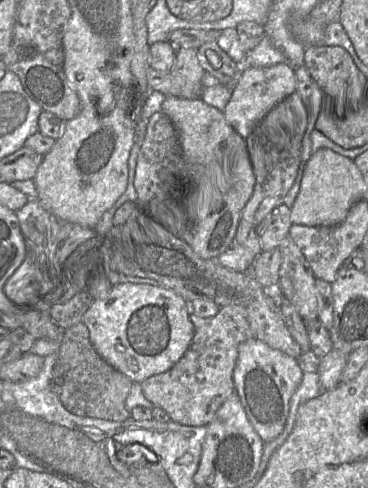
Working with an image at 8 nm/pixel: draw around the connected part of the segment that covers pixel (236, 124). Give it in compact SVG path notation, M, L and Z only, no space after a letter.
M287 63L270 67L254 67L242 72L224 108L223 116L233 136L245 144L253 131L273 112L294 97L295 75Z

